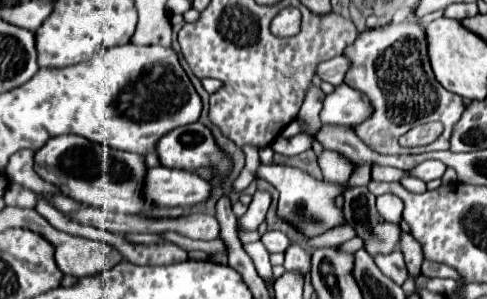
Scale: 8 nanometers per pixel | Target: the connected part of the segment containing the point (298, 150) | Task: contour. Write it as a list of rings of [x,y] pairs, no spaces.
[[[298,134],[294,138],[282,138],[282,136],[278,136],[278,140],[274,140],[274,144],[270,144],[270,146],[278,154],[296,156],[296,154],[302,154],[302,152],[310,150],[312,144],[314,144],[314,140],[316,140],[314,136],[306,136],[306,134]]]

